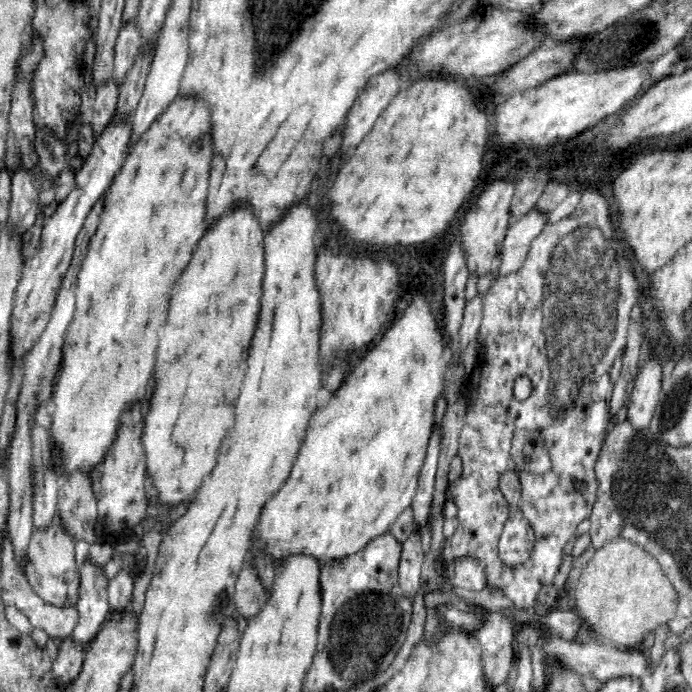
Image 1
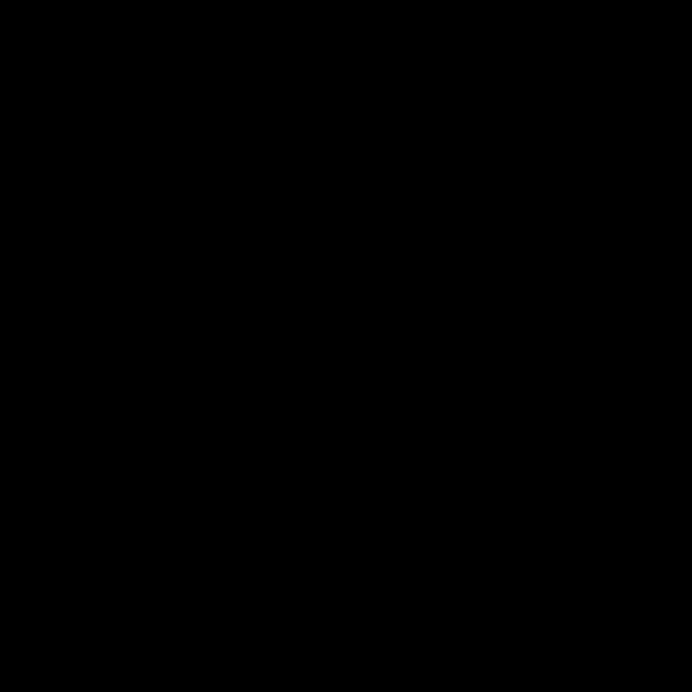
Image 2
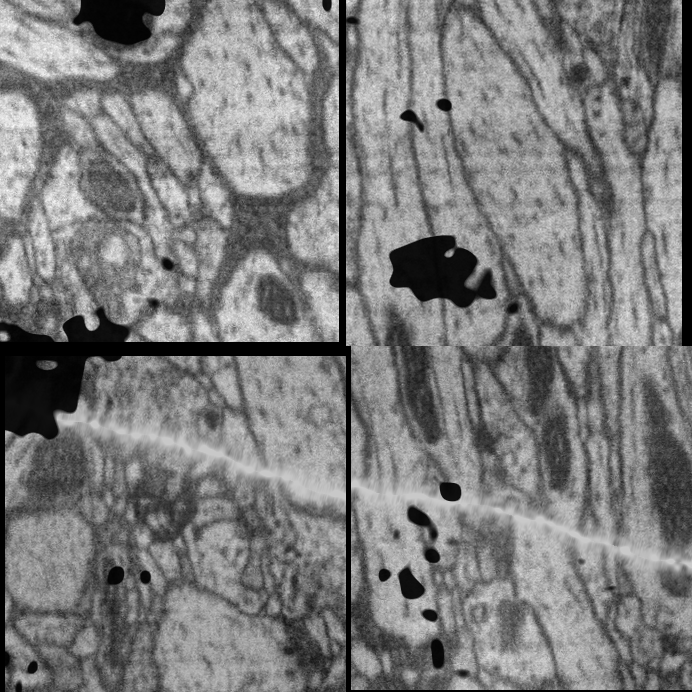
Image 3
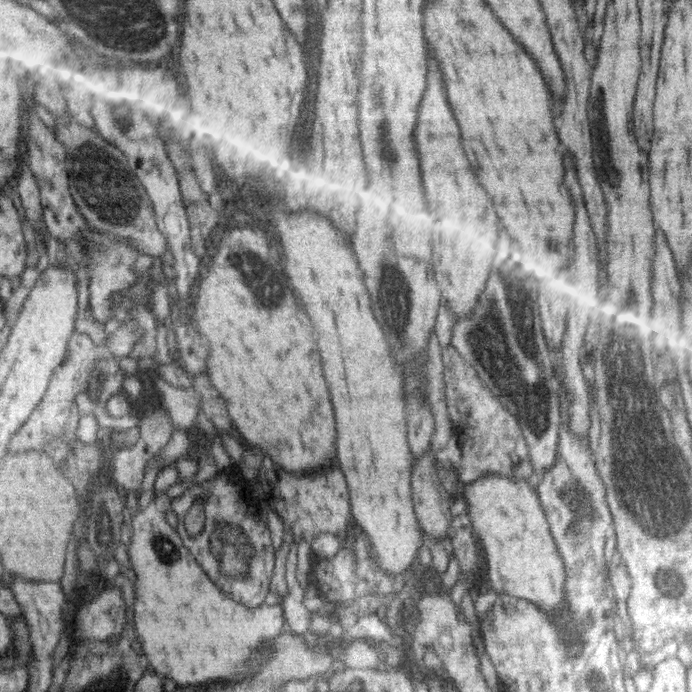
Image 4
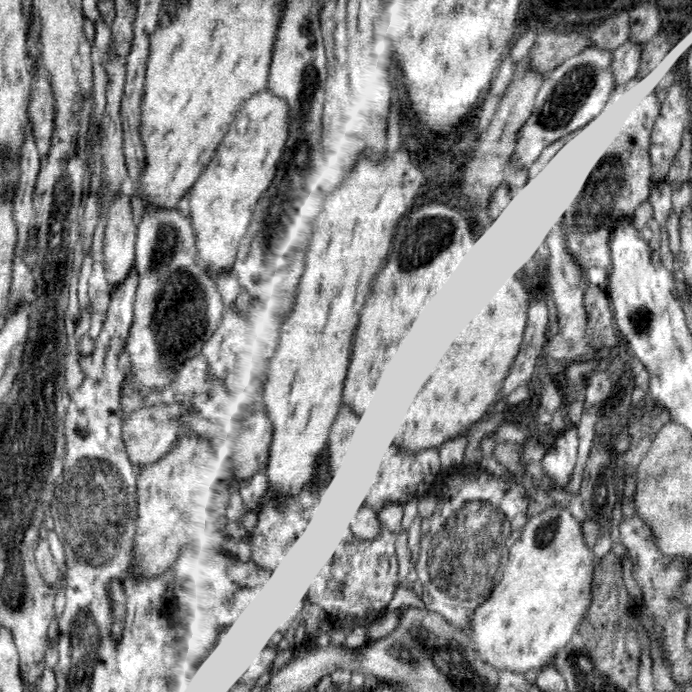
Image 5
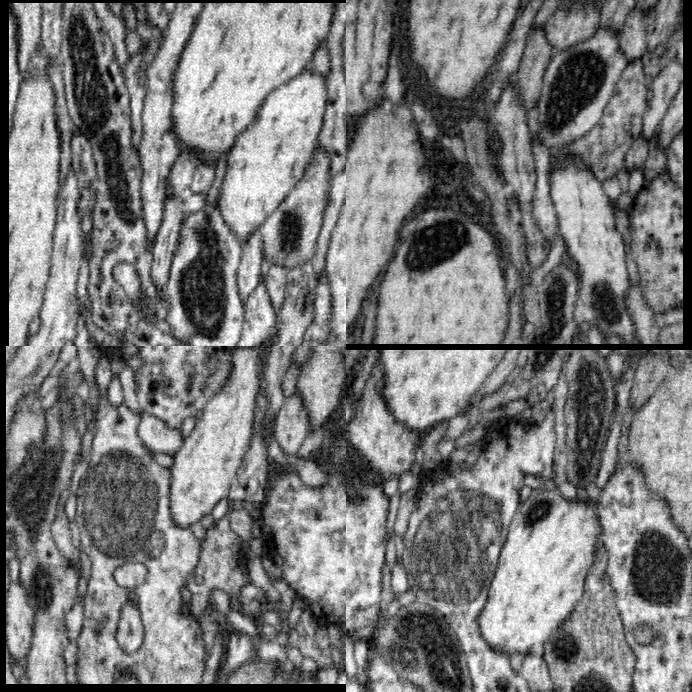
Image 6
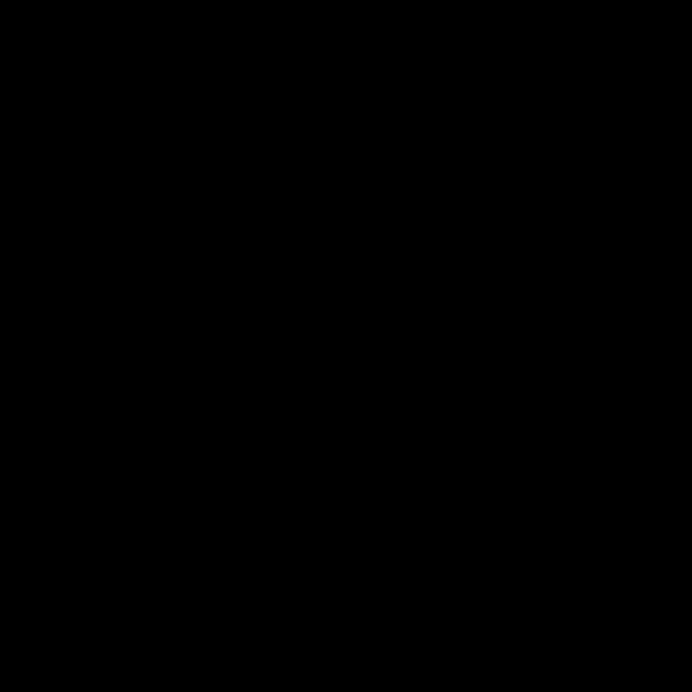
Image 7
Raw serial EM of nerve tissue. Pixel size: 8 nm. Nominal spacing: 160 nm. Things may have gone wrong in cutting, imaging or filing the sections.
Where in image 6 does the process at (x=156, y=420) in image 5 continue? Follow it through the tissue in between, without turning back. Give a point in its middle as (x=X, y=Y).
(x=156, y=435)

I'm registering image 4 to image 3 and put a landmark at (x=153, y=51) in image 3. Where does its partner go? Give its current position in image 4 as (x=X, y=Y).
(x=160, y=56)

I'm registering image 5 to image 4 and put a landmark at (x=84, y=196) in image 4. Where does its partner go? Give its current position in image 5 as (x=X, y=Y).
(x=622, y=207)

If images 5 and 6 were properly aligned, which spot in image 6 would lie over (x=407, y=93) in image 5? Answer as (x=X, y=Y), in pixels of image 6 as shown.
(x=409, y=106)

